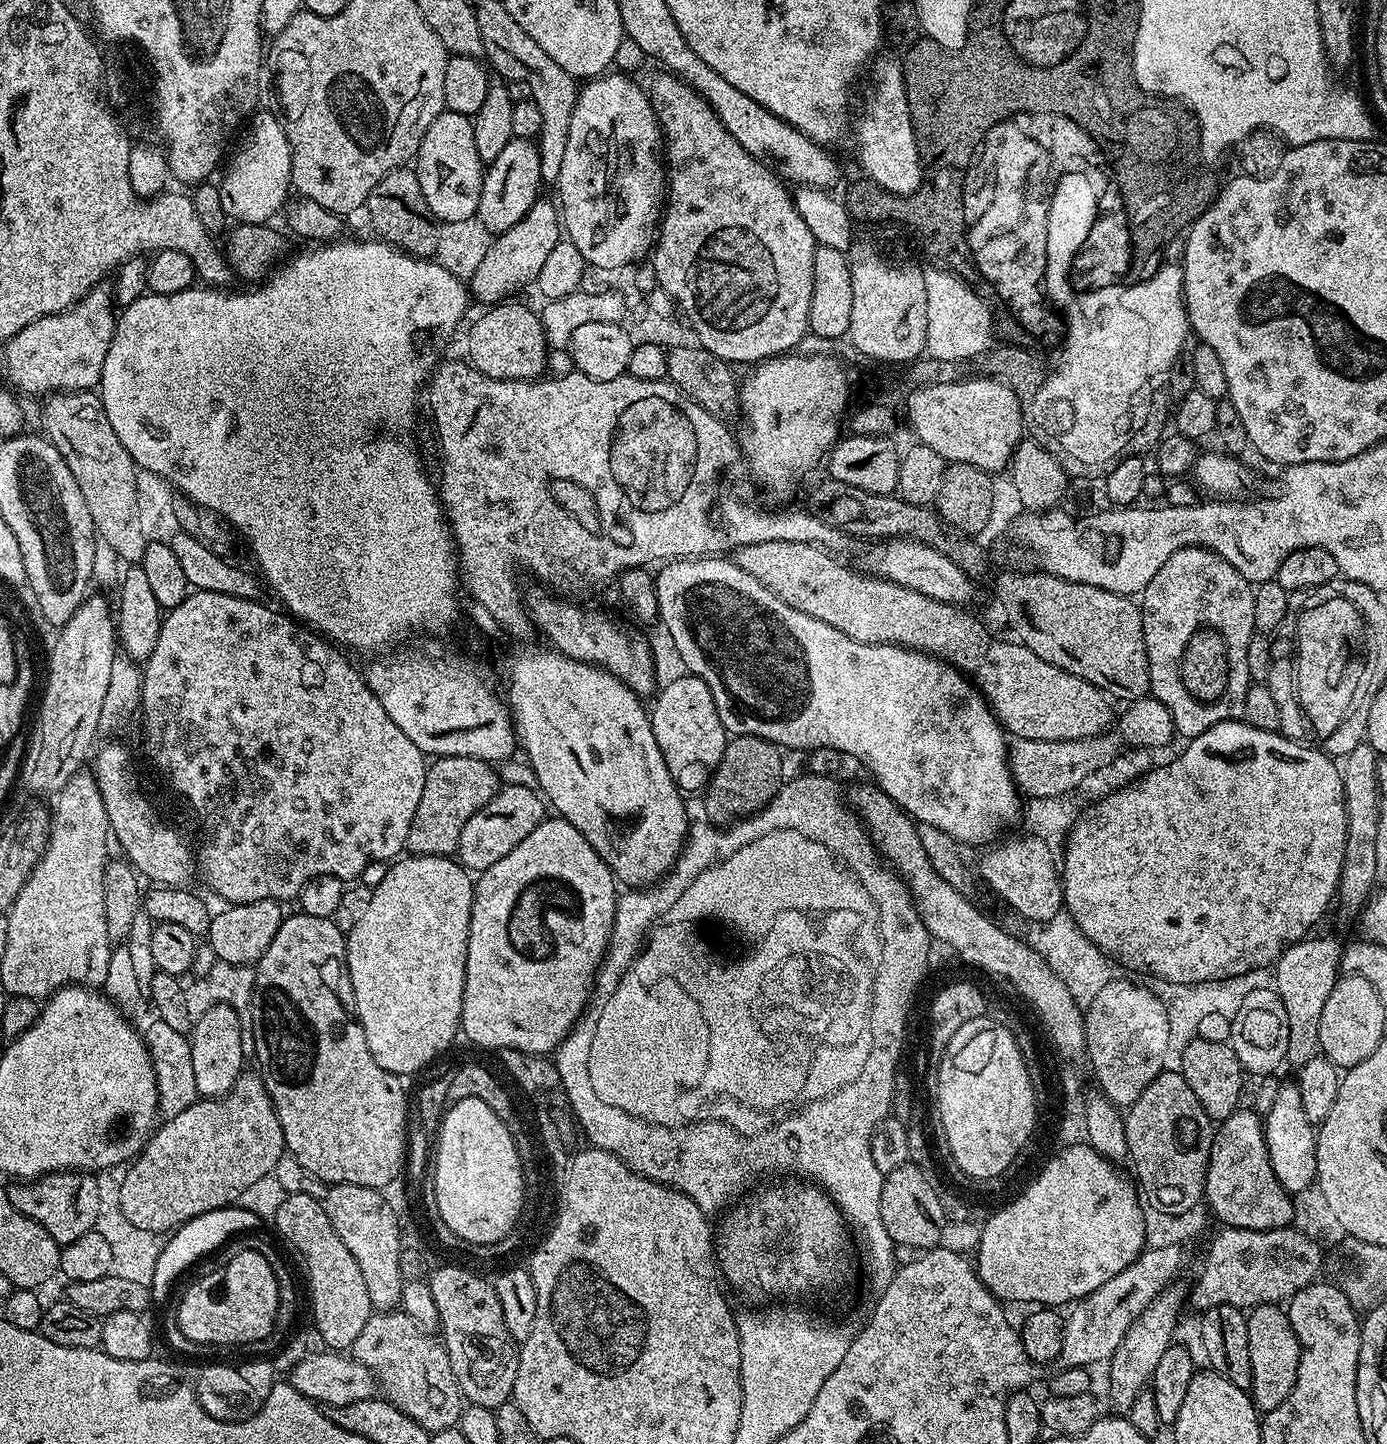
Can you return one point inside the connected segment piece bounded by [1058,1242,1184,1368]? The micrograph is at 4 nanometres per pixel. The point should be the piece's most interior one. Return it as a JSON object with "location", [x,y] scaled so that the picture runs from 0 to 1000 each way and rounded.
{"location":[791,918]}

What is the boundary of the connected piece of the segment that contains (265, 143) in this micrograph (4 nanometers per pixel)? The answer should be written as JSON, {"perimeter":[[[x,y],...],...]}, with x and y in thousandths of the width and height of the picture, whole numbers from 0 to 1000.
{"perimeter":[[[187,78],[184,78],[185,84],[182,86],[179,98],[168,107],[167,111],[166,108],[161,125],[157,127],[161,147],[170,154],[195,153],[195,150],[205,143],[209,136],[211,105],[204,85],[193,78]]]}

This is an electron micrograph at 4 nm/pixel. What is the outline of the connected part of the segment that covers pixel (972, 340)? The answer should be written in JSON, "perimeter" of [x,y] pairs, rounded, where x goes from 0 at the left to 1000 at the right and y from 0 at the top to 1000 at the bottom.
{"perimeter":[[[669,184],[665,189],[668,195],[668,246],[682,251],[701,251],[701,249],[709,247],[717,238],[717,224],[712,209],[701,200],[703,199],[697,193],[689,188]]]}

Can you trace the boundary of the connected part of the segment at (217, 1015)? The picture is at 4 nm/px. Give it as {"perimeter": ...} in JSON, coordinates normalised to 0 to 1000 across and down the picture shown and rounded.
{"perimeter":[[[151,695],[145,704],[141,704],[137,715],[138,735],[140,737],[141,751],[147,760],[162,759],[177,742],[174,730],[174,711],[172,702],[164,695]]]}

